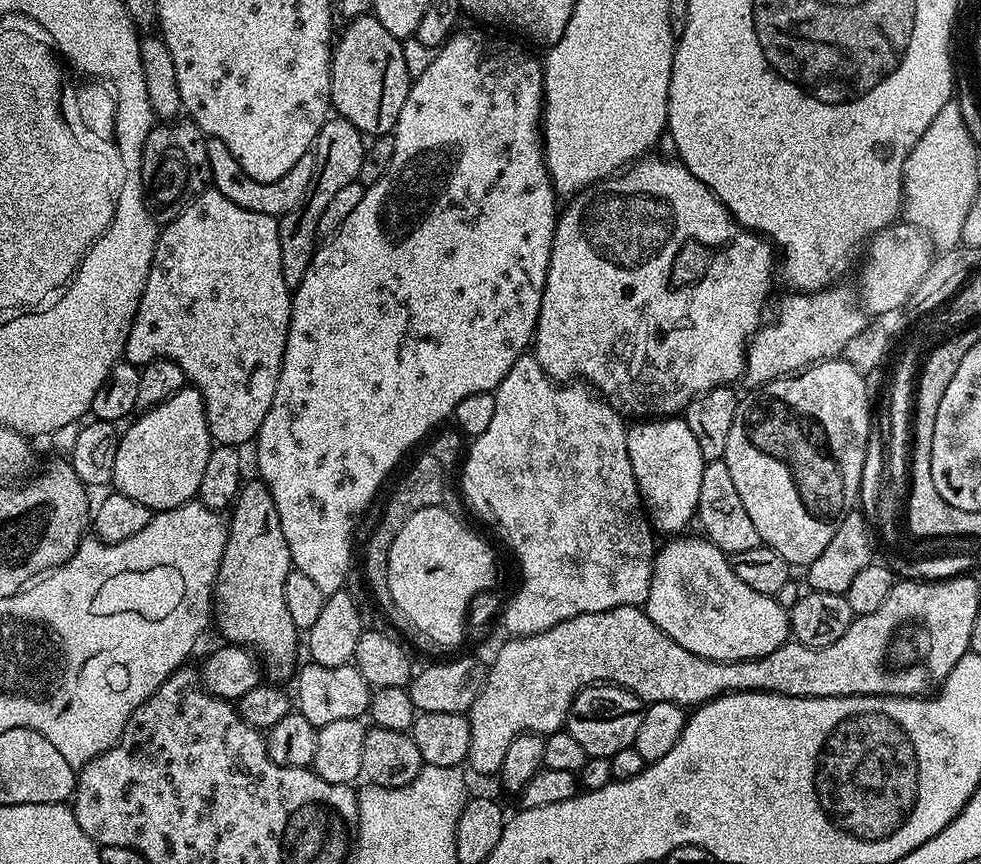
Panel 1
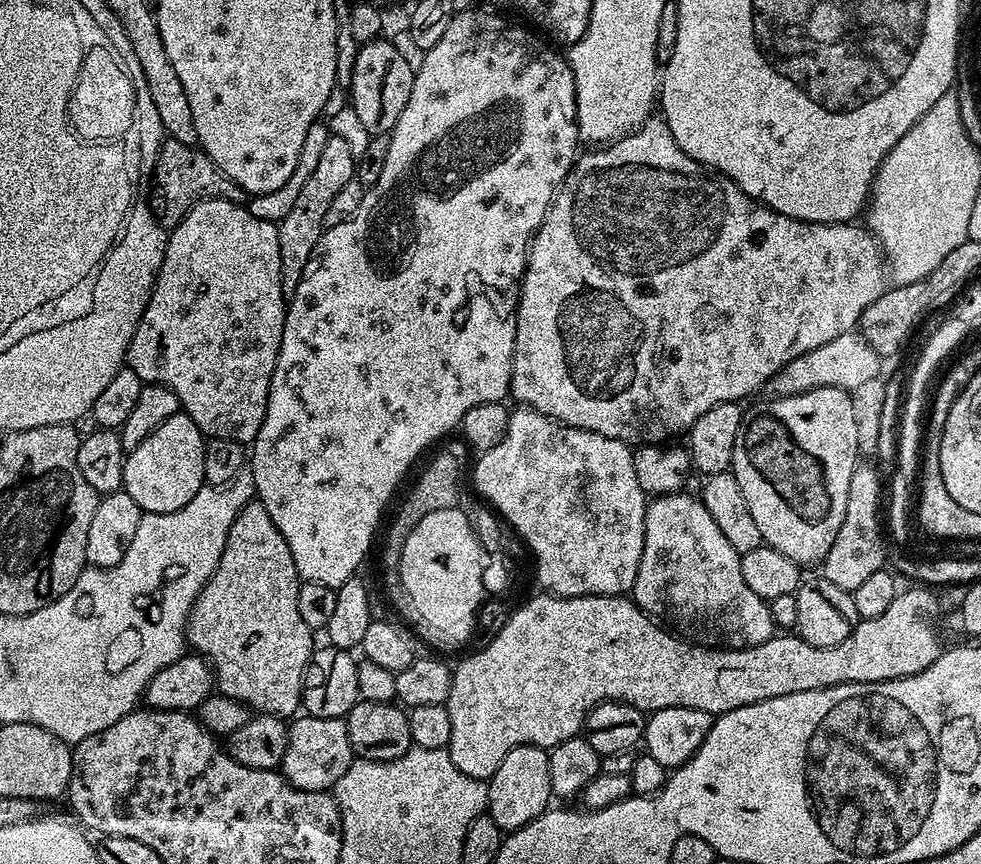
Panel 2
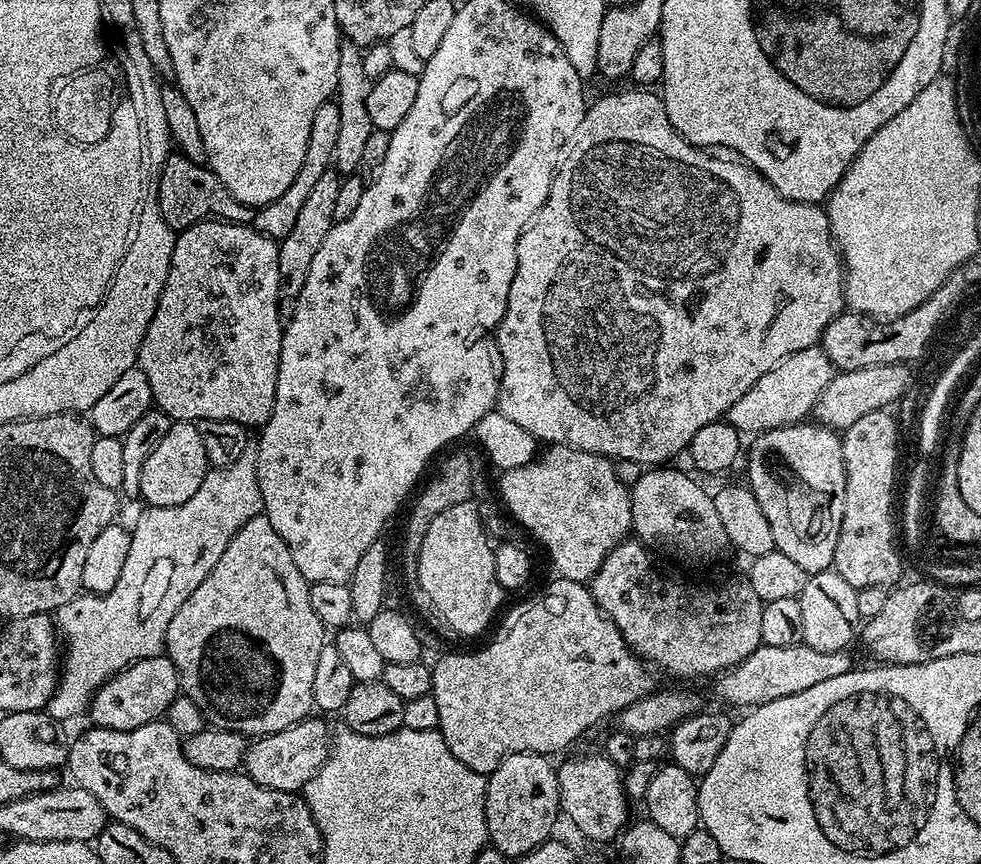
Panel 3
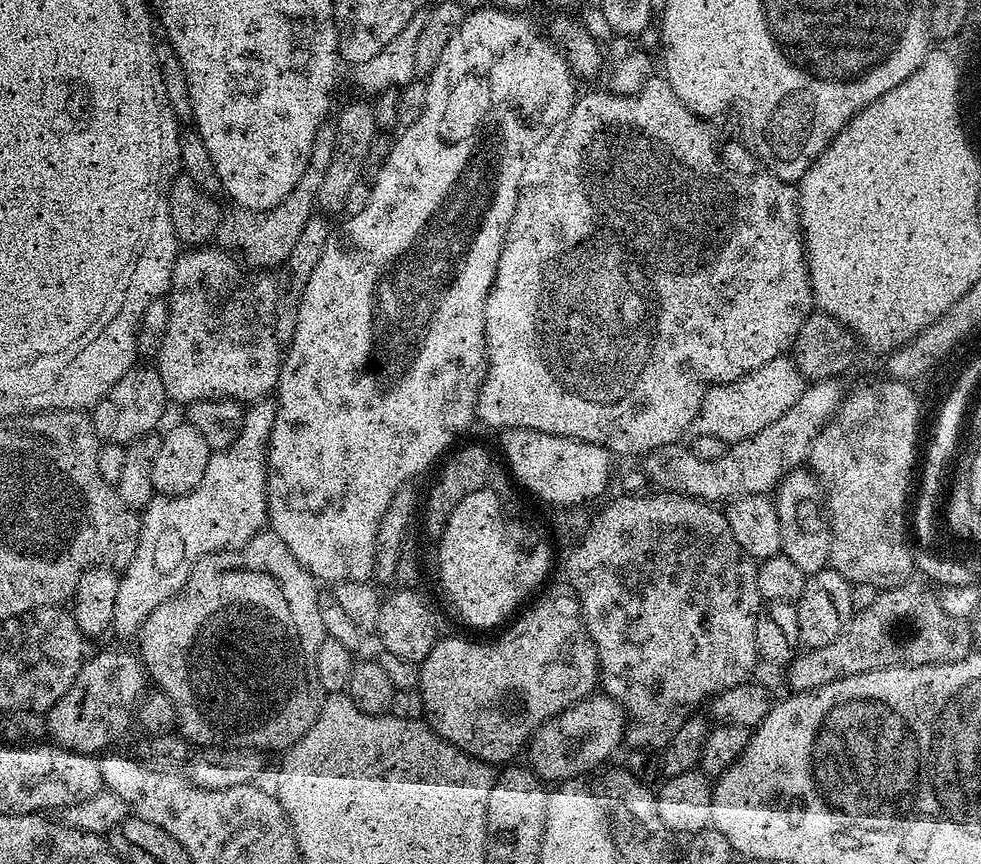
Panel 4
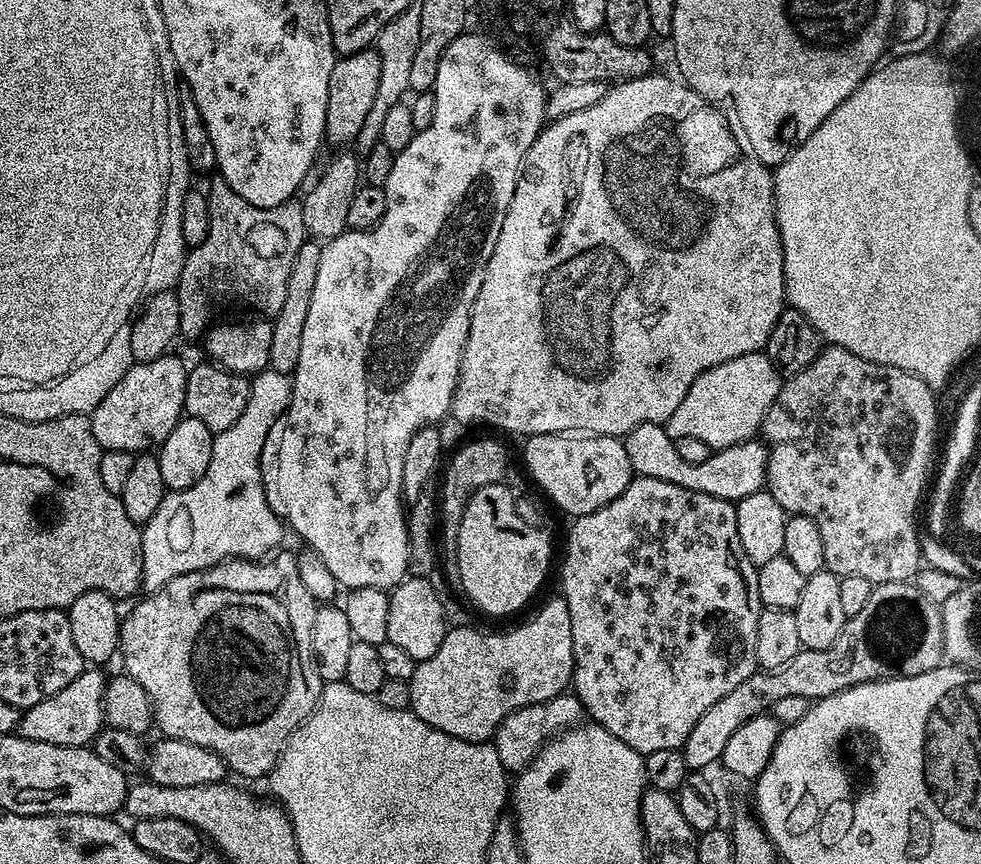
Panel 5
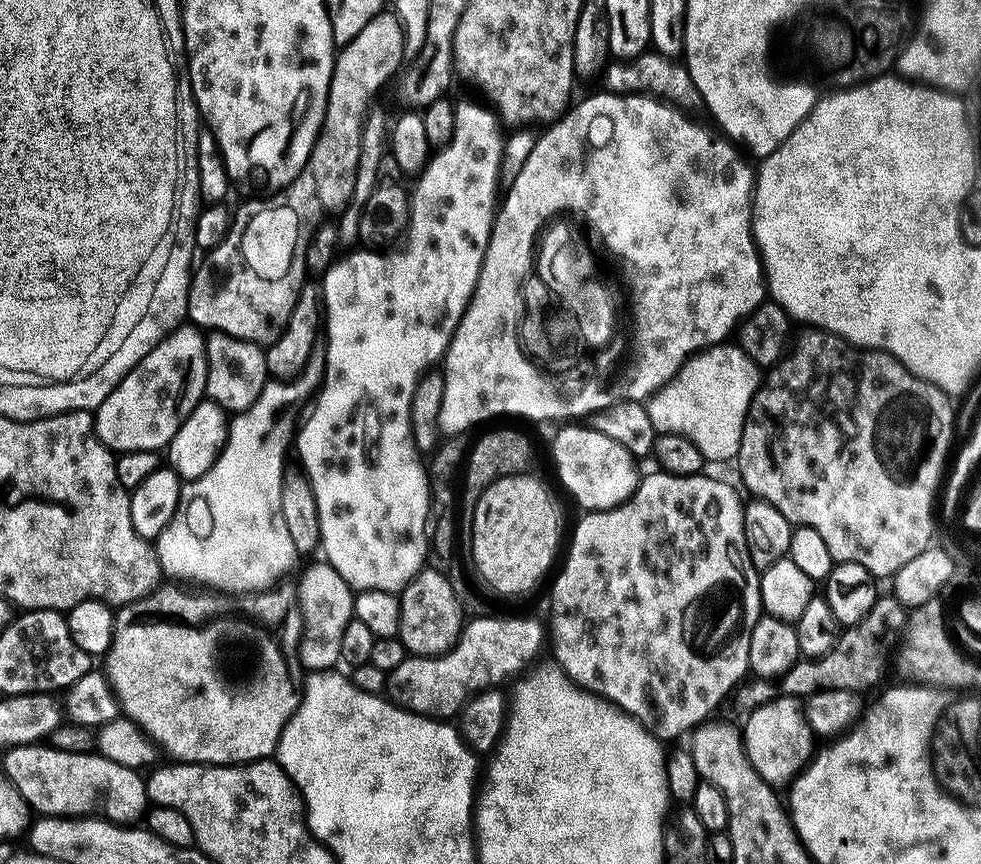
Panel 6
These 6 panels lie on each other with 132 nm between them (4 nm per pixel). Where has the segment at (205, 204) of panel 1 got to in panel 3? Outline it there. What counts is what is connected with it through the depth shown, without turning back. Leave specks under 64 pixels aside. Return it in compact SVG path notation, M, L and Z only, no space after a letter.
M203 220L177 235L174 242L174 254L170 258L170 274L166 274L166 286L158 298L154 318L150 318L150 326L146 326L146 334L142 338L142 346L138 350L138 358L136 359L142 374L146 374L146 382L150 382L153 405L165 412L174 422L225 420L226 422L243 424L249 430L256 430L270 418L270 414L274 410L274 394L278 386L278 366L280 365L282 338L284 337L280 318L280 303L278 302L279 249L280 245L273 237L262 234L255 226L227 224L224 220Z

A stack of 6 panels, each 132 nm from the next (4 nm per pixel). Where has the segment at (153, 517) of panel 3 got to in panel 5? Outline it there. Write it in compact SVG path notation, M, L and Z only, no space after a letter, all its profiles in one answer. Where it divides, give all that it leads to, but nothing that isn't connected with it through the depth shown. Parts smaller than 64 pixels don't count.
M271 370L255 373L246 410L242 410L238 422L234 422L230 430L215 433L206 474L202 474L194 486L169 491L154 518L143 525L142 584L148 592L156 592L166 582L187 572L197 572L224 560L260 560L271 553L268 552L271 548L281 547L280 539L286 528L268 505L266 476L260 473L260 455L272 427L274 432L278 421L287 413L290 401L291 375Z

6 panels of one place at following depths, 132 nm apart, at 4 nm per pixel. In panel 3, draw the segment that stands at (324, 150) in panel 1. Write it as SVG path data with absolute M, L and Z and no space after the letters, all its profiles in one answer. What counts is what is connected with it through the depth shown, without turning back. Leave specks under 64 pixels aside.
M330 170L318 178L317 184L310 189L310 195L306 198L306 203L302 205L302 210L298 213L298 218L294 222L294 227L290 229L290 234L286 234L280 241L278 250L278 302L280 303L281 321L287 322L296 309L296 299L306 286L306 274L310 274L310 262L314 262L314 254L318 254L318 246L326 239L326 234L330 234L332 225L336 223L334 218L334 202L338 199L338 186L342 176L335 170Z

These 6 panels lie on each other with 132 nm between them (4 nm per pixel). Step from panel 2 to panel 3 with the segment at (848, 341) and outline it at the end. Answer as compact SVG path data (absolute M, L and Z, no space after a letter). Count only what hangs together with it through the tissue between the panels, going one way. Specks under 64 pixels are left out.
M817 346L798 350L790 354L781 364L774 366L770 374L762 374L734 406L726 413L728 423L736 427L741 434L759 434L781 428L787 424L799 424L813 415L822 390L832 380L834 369L830 358L826 358L823 348Z

